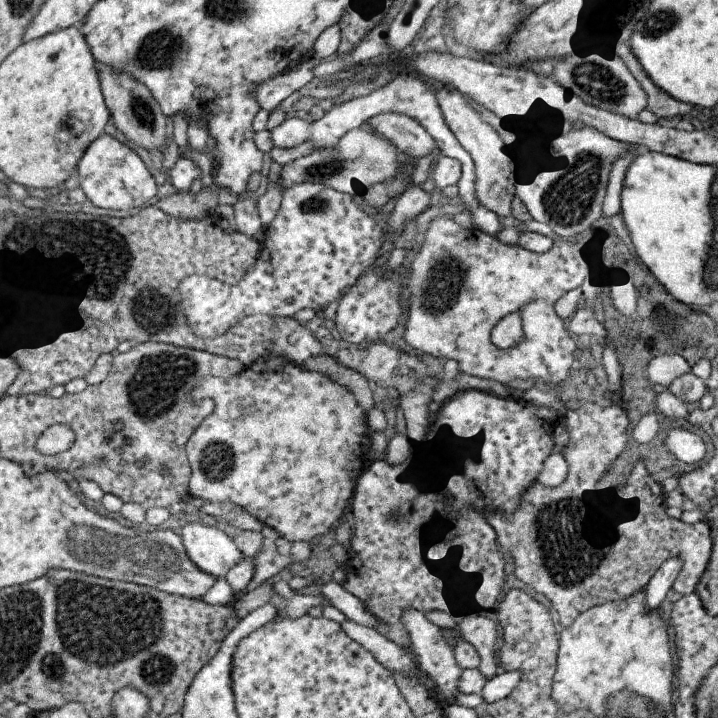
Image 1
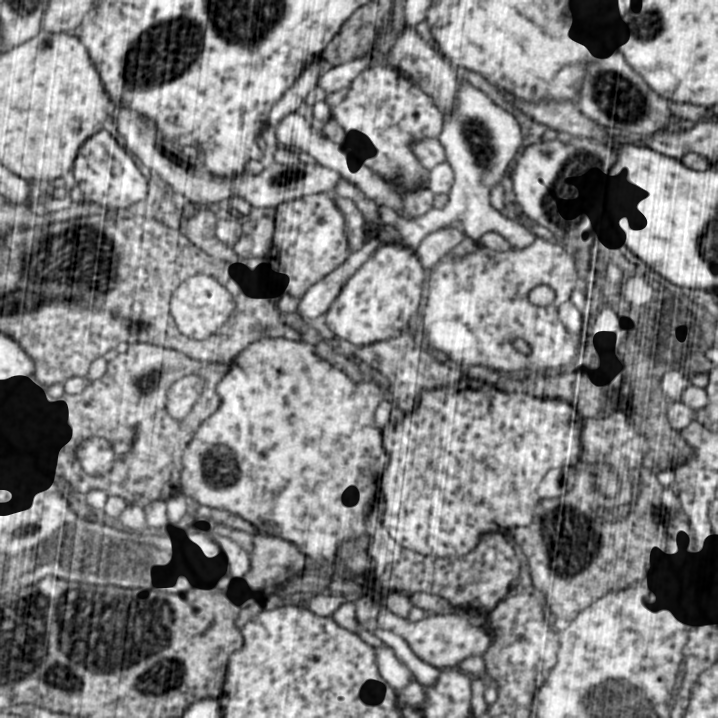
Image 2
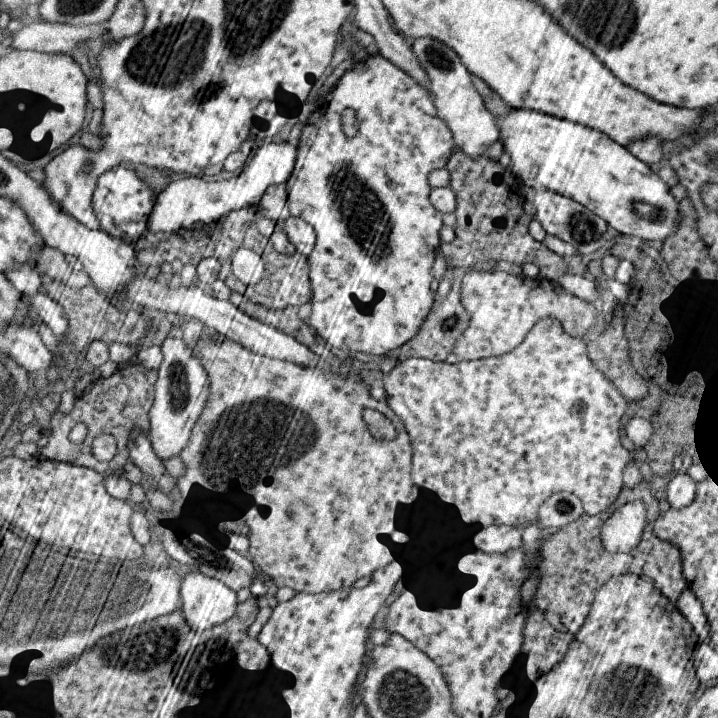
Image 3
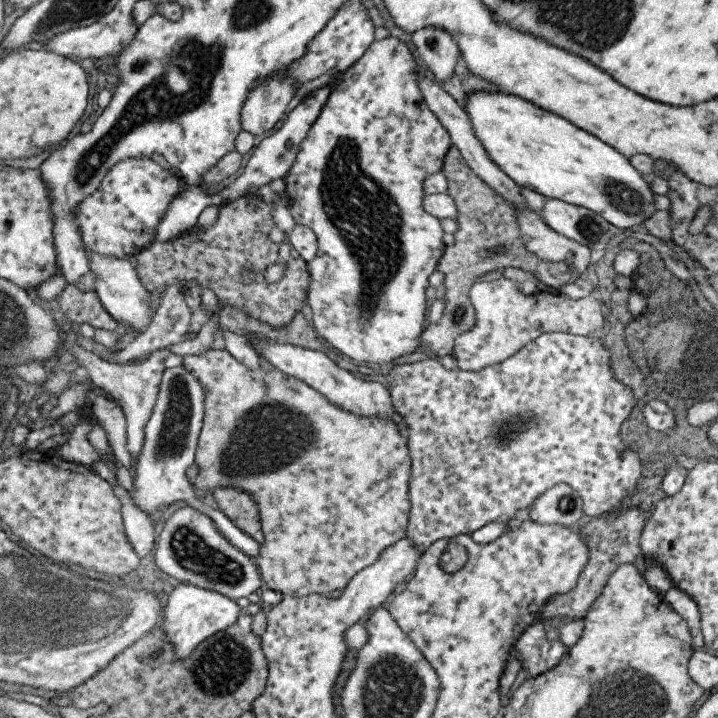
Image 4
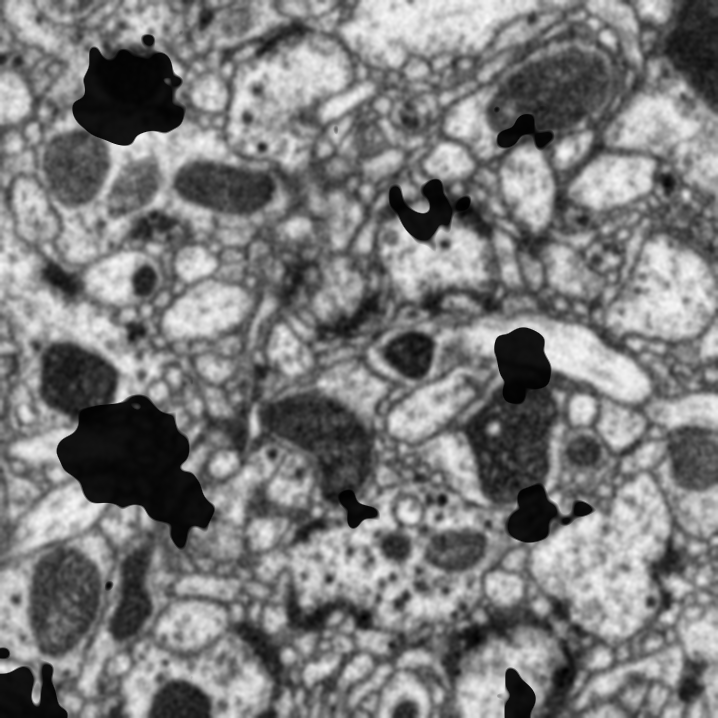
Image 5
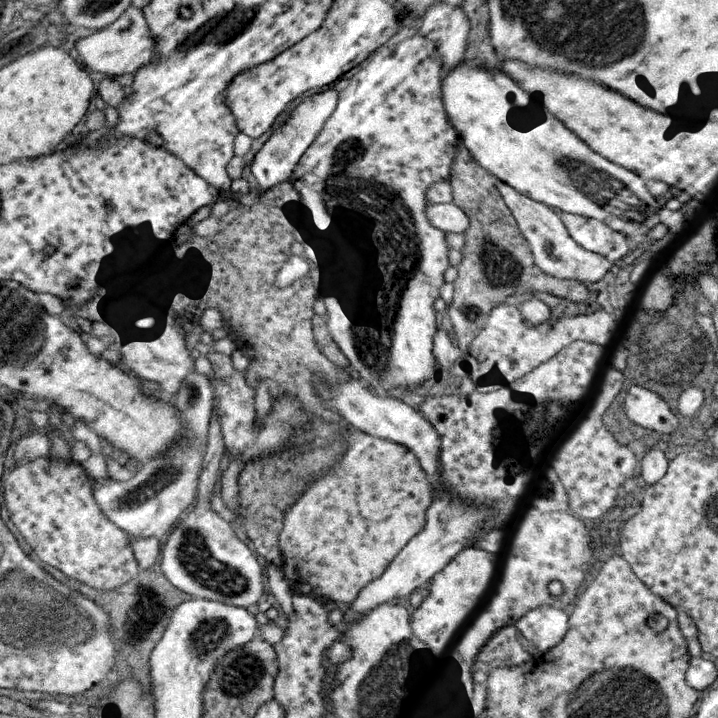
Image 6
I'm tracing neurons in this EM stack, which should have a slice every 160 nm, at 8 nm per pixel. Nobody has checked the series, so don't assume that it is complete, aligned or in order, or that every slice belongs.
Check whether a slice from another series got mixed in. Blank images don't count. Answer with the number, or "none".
5

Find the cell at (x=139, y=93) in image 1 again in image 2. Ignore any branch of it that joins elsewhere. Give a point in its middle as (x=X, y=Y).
(x=280, y=183)

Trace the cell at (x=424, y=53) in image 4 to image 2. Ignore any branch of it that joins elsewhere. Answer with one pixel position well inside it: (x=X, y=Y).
(x=481, y=139)

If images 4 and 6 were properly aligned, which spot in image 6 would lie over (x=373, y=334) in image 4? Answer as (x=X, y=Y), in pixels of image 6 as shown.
(x=384, y=340)

